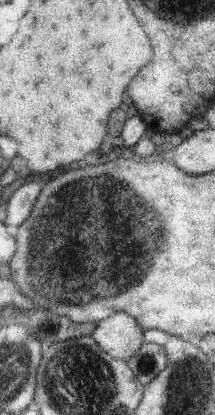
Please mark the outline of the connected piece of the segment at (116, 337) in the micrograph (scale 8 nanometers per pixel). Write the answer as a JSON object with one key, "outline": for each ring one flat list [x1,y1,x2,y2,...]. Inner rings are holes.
{"outline":[[117,312,101,324,97,332,97,342,111,356,129,360,144,346,145,331,137,317,128,312]]}

